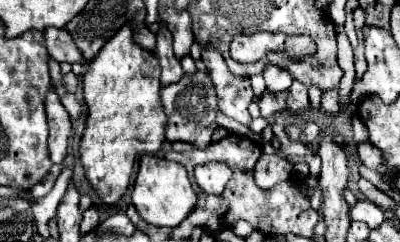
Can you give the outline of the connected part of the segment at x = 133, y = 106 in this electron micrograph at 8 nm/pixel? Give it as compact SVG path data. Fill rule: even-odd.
M123 25L87 65L83 75L87 125L79 143L79 161L103 205L115 207L129 187L135 159L145 153L155 155L165 143L167 115L159 97L159 73L157 57L133 41L129 25Z

